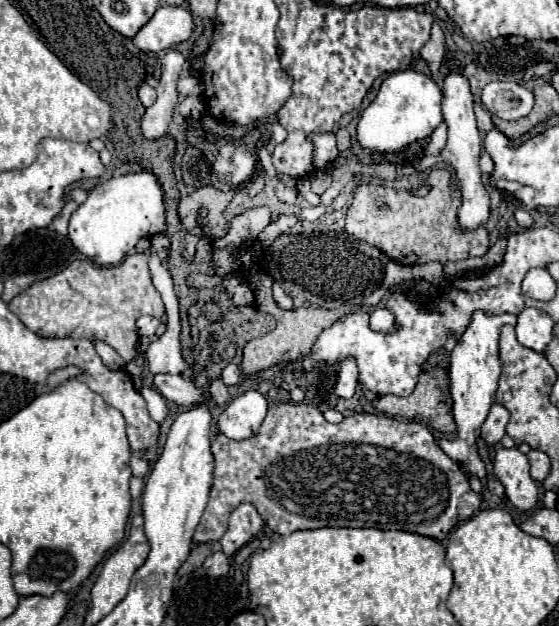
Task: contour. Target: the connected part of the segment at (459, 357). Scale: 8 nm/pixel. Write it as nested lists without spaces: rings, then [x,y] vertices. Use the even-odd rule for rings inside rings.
[[[475,310],[471,314],[471,322],[465,328],[461,340],[451,352],[449,374],[451,374],[451,396],[453,396],[453,416],[457,422],[457,438],[455,440],[437,440],[441,450],[453,458],[463,470],[467,478],[485,478],[487,470],[479,456],[477,440],[481,434],[481,426],[489,414],[491,404],[495,402],[497,380],[501,374],[499,362],[499,332],[505,325],[516,326],[515,314],[487,314],[485,310]]]

